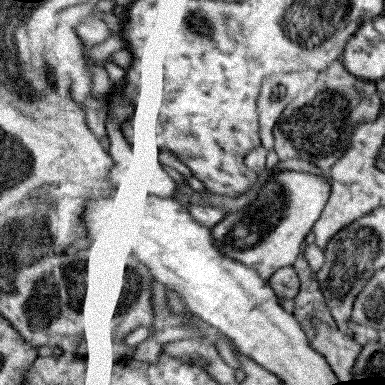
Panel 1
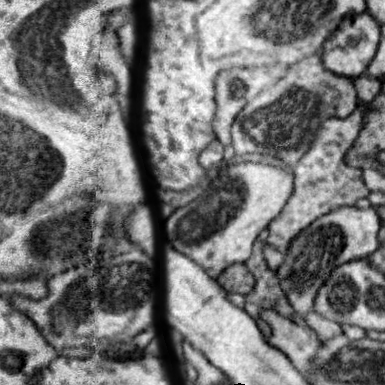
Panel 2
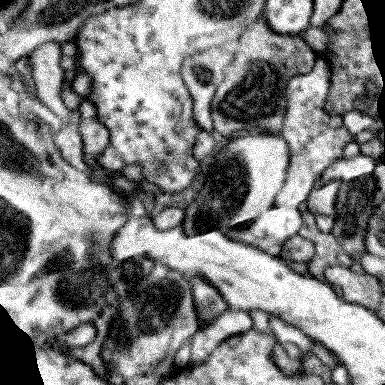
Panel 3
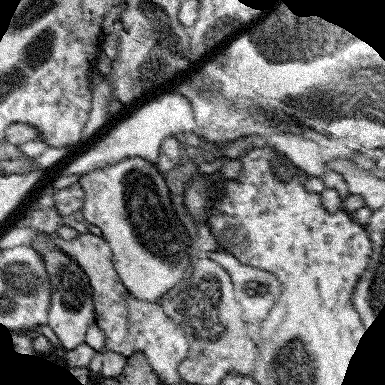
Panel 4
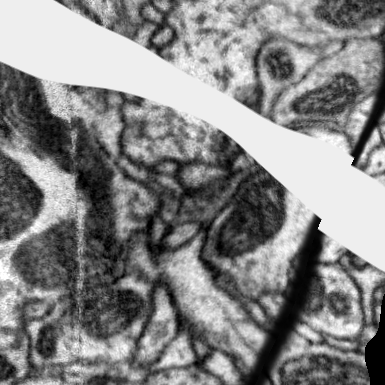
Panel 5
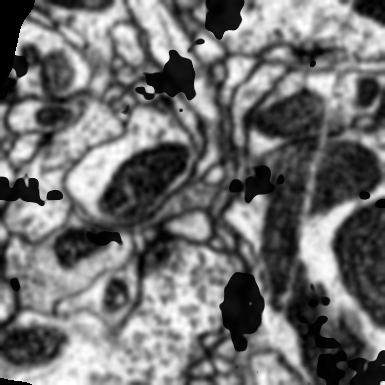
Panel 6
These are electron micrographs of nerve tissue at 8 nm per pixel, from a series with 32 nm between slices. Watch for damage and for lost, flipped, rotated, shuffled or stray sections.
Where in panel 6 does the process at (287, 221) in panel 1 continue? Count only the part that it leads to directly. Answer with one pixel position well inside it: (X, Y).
(119, 182)

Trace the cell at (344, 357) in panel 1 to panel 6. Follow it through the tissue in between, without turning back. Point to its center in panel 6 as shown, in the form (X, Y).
(125, 35)

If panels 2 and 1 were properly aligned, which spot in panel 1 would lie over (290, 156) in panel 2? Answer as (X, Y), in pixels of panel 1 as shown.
(326, 158)

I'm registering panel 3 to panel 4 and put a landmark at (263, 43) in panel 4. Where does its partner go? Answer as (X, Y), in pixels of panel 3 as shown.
(22, 238)

